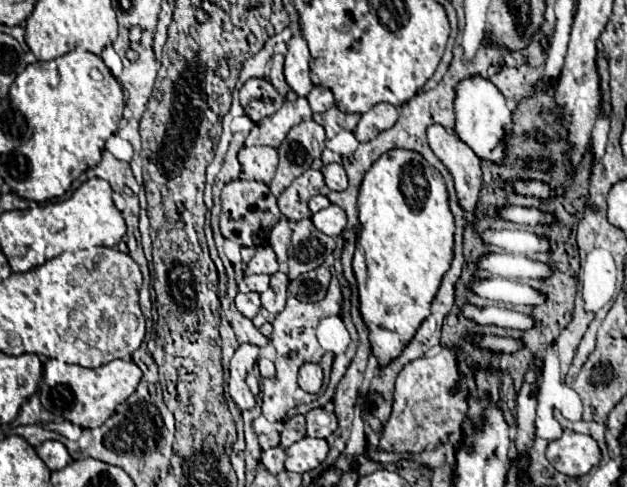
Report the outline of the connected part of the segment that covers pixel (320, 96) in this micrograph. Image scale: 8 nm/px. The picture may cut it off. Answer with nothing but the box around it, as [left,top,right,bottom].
[307,87,335,113]

